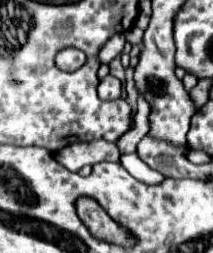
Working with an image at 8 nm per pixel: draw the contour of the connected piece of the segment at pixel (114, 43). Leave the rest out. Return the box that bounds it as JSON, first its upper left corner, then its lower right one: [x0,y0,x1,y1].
[98,36,126,64]

